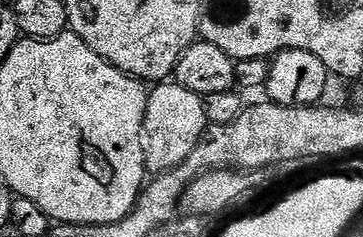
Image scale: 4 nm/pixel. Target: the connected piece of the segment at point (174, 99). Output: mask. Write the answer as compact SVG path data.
M161 81L149 90L148 104L142 129L144 170L149 176L165 175L170 169L182 165L198 145L209 126L201 95L178 85L175 81Z

